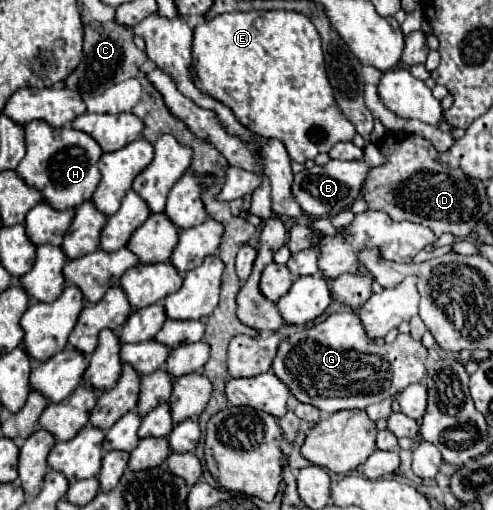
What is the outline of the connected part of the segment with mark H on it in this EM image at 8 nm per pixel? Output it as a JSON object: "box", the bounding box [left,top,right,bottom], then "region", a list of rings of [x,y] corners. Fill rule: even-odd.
{"box":[16,119,102,209],"region":[[[36,119],[26,127],[26,157],[16,167],[18,175],[26,179],[26,183],[34,183],[46,203],[56,209],[74,209],[84,201],[92,199],[94,189],[100,183],[98,159],[102,155],[100,145],[84,131],[78,131],[70,125],[60,129],[50,127],[46,121]]]}

